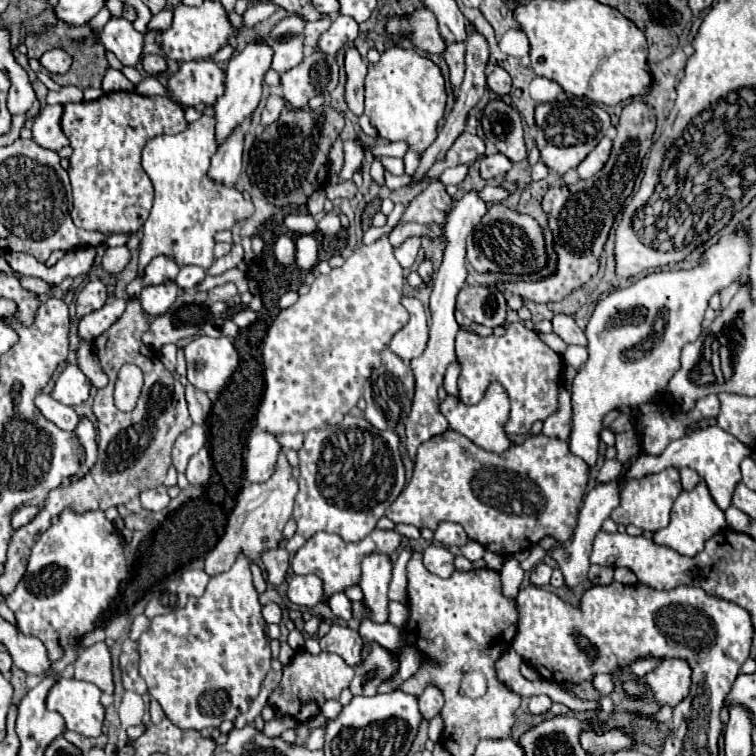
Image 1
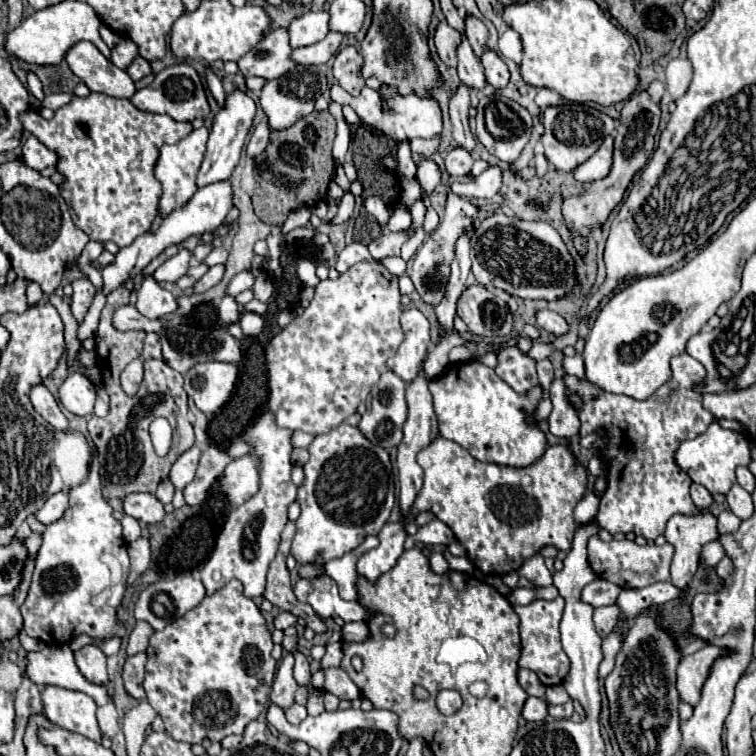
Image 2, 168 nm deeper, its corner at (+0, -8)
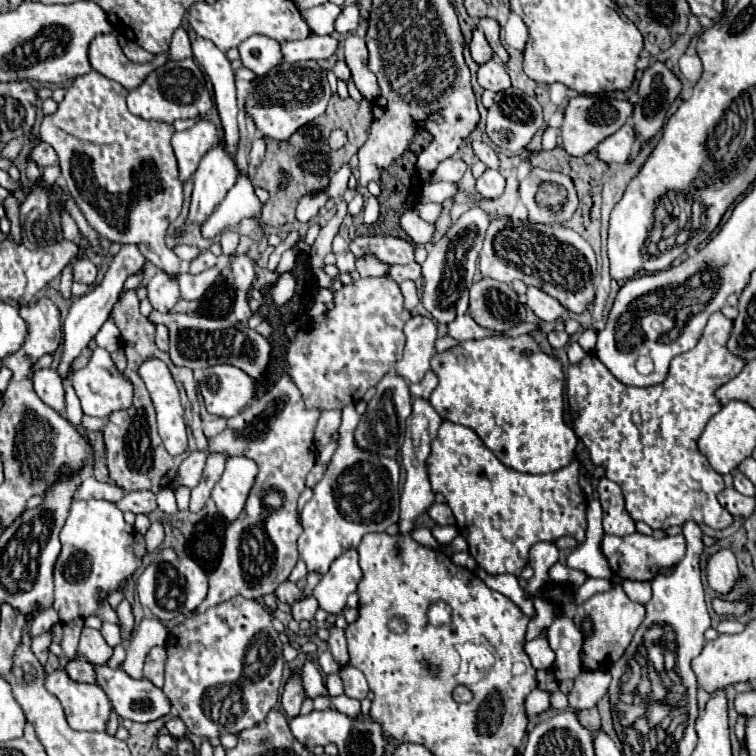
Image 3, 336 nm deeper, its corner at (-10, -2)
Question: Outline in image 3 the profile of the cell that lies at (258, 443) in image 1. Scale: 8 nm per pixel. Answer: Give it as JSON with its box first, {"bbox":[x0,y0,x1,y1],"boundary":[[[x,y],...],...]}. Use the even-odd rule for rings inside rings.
{"bbox":[211,456,259,522],"boundary":[[[231,456],[227,460],[227,468],[221,480],[215,484],[211,498],[215,500],[219,514],[223,514],[229,522],[235,520],[243,510],[257,472],[259,466],[247,456]]]}

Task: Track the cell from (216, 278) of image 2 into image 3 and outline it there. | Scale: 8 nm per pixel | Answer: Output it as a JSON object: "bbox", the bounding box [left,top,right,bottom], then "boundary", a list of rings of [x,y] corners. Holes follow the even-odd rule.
{"bbox":[179,268,221,300],"boundary":[[[209,268],[197,276],[191,274],[183,274],[179,278],[179,290],[181,290],[181,298],[183,300],[199,300],[203,298],[203,294],[207,292],[207,288],[217,280],[221,272],[217,268]]]}

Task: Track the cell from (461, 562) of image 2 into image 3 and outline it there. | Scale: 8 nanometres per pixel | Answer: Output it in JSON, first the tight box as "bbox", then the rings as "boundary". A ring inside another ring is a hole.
{"bbox":[433,526,459,546],"boundary":[[[435,526],[435,528],[433,528],[433,536],[435,536],[437,542],[443,544],[443,546],[449,546],[449,544],[455,540],[457,534],[459,534],[459,530],[457,530],[455,526]]]}

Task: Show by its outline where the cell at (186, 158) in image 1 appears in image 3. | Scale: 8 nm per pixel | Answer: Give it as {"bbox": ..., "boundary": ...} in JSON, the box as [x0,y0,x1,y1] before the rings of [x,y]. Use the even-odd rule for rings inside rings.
{"bbox":[171,120,219,182],"boundary":[[[201,120],[193,128],[173,134],[171,144],[173,144],[175,156],[179,162],[179,180],[181,182],[187,182],[193,176],[199,160],[207,154],[207,150],[217,140],[219,140],[217,128],[209,120]]]}

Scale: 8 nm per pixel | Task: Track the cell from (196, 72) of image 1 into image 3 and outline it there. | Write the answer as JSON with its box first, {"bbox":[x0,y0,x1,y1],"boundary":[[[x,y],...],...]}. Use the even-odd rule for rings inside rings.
{"bbox":[127,58,213,124],"boundary":[[[187,58],[181,62],[167,62],[165,66],[151,72],[139,88],[129,92],[127,106],[129,106],[129,112],[139,116],[139,118],[161,120],[161,122],[171,124],[179,118],[205,116],[211,110],[213,102],[211,102],[211,96],[209,96],[201,68],[195,64],[193,58]]]}

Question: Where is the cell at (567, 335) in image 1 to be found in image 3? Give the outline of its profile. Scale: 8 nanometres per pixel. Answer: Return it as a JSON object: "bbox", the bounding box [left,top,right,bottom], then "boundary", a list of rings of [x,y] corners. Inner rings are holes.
{"bbox":[527,288,565,322],"boundary":[[[527,288],[527,306],[535,312],[537,318],[545,320],[545,322],[555,322],[559,318],[565,316],[565,308],[563,304],[559,304],[559,300],[551,298],[549,294],[537,290],[537,288]]]}

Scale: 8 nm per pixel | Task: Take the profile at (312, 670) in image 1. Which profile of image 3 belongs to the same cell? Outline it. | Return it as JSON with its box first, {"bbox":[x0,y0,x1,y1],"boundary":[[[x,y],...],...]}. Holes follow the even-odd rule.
{"bbox":[339,666,369,694],"boundary":[[[345,666],[345,668],[339,670],[339,676],[341,676],[341,680],[343,680],[345,692],[365,692],[365,694],[369,694],[367,680],[365,680],[363,672],[359,672],[357,668]]]}

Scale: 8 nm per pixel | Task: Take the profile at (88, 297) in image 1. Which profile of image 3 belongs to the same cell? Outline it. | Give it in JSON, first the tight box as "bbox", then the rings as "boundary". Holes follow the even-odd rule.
{"bbox":[73,256,97,286],"boundary":[[[87,256],[77,260],[75,266],[73,266],[73,278],[77,282],[83,282],[83,284],[91,286],[95,282],[95,278],[97,278],[97,266]]]}

